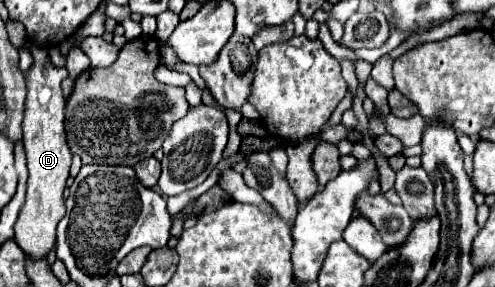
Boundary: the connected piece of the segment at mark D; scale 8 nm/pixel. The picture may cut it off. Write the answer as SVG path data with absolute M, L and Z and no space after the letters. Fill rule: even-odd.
M30 41L28 51L32 55L32 67L26 71L26 107L24 107L24 151L28 161L28 189L26 189L26 203L20 209L18 221L16 221L16 243L22 247L24 253L28 253L34 259L46 257L48 251L56 243L56 225L60 217L64 217L64 187L70 171L72 153L66 143L66 131L64 131L64 107L66 101L62 97L60 83L68 77L68 71L64 67L54 67L50 63L48 51ZM42 91L48 91L46 99Z

